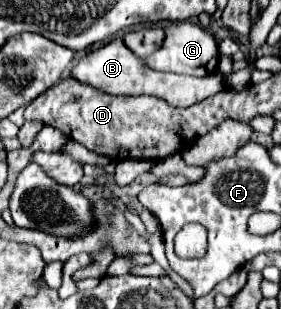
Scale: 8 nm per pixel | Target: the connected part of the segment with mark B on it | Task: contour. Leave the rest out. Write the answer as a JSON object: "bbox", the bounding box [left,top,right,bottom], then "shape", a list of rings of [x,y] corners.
{"bbox":[72,39,226,107],"shape":[[[112,39],[100,49],[94,49],[80,57],[76,67],[72,69],[72,79],[90,85],[98,91],[104,91],[108,95],[154,95],[158,99],[164,99],[172,107],[190,107],[194,103],[200,103],[202,99],[216,95],[224,89],[226,75],[216,71],[206,77],[190,77],[190,75],[176,75],[176,73],[162,73],[152,71],[150,67],[144,67],[140,59],[124,45],[122,39]]]}

